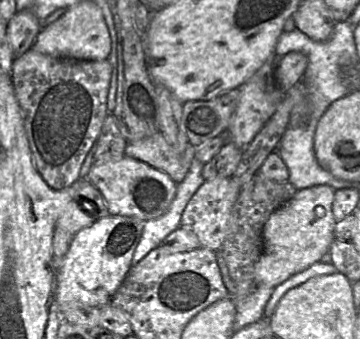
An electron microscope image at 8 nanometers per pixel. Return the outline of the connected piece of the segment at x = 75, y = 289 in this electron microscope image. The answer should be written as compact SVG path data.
M108 215L72 236L61 267L55 271L55 303L60 314L70 307L101 308L110 303L131 268L144 225L136 217Z

